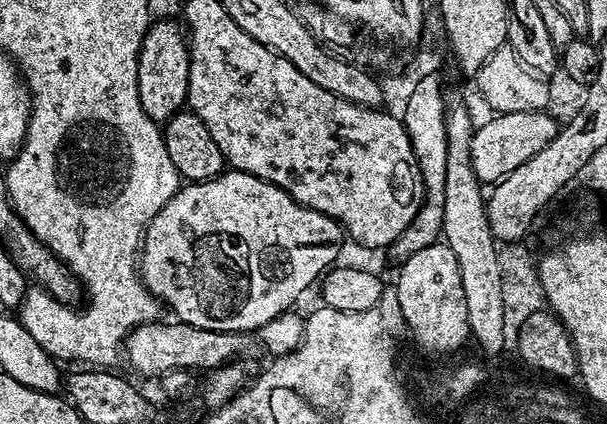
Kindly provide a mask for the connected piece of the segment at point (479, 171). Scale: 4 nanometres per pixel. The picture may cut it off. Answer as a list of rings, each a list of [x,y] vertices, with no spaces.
[[[545,110],[534,112],[504,112],[495,114],[487,123],[479,122],[470,142],[470,160],[478,182],[493,185],[504,178],[512,169],[518,169],[540,149],[544,149],[558,136],[560,123],[557,123]]]

